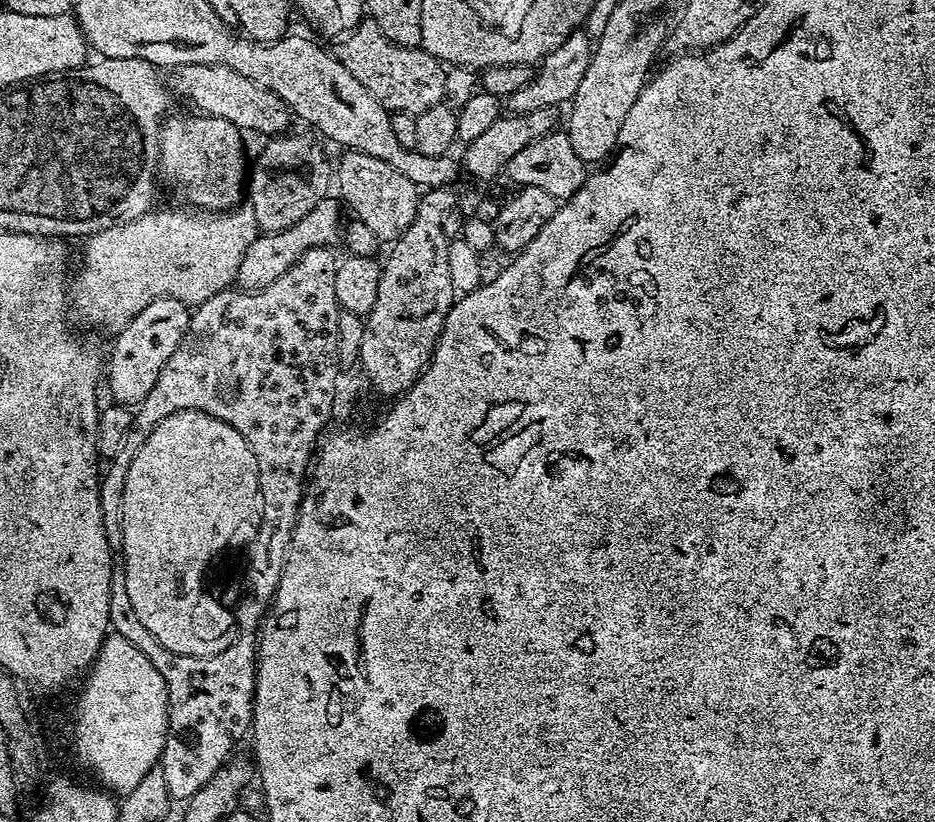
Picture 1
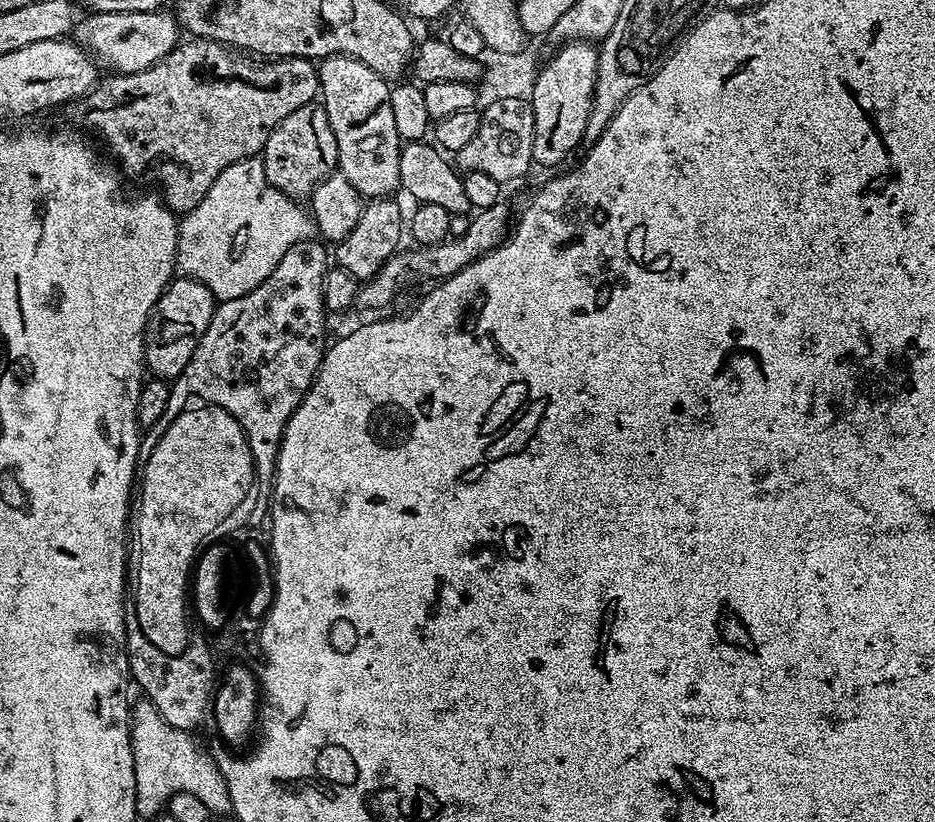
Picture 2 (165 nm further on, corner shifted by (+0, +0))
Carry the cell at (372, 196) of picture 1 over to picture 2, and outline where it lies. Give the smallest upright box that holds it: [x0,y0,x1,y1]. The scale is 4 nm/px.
[319,56,402,198]

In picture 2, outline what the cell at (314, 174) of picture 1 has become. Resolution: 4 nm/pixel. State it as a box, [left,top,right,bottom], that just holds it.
[262,103,338,202]

